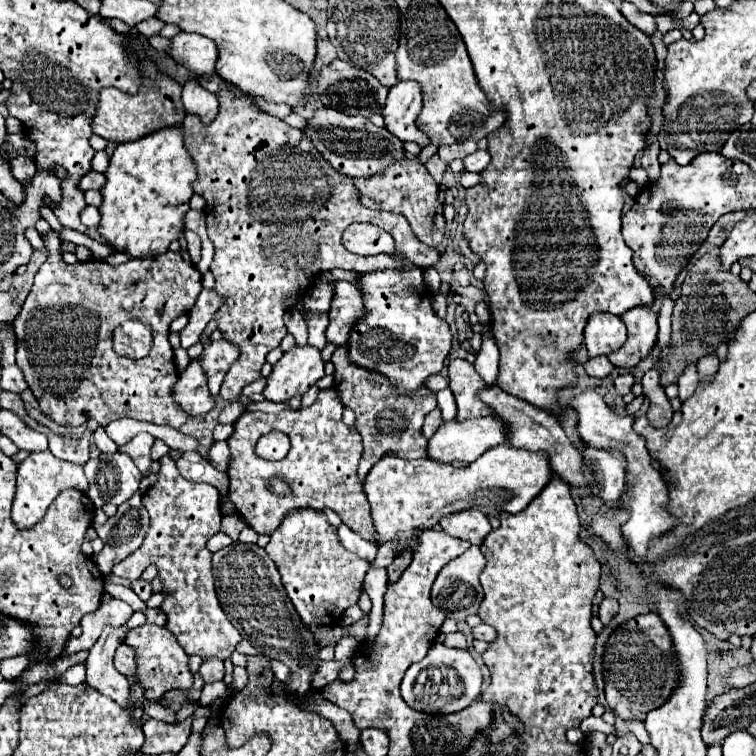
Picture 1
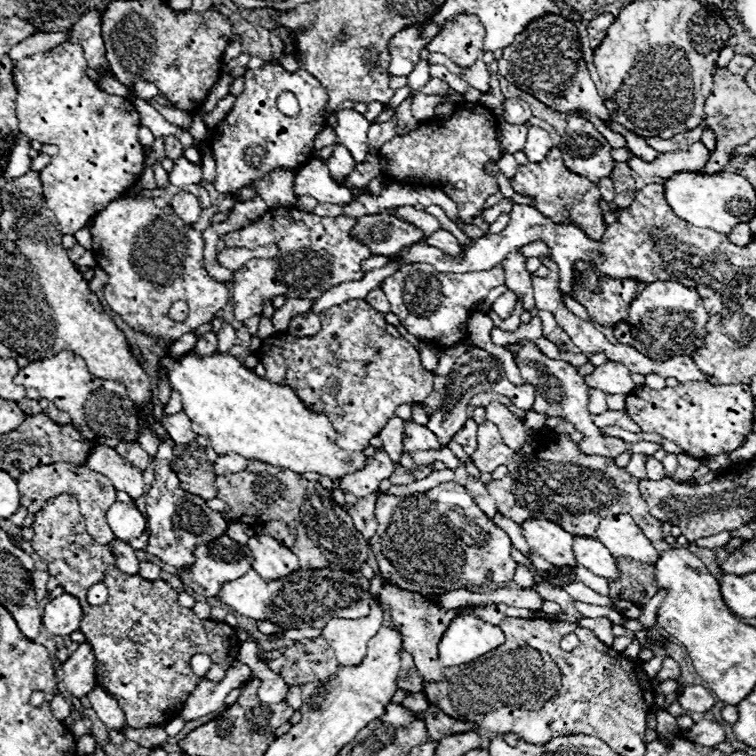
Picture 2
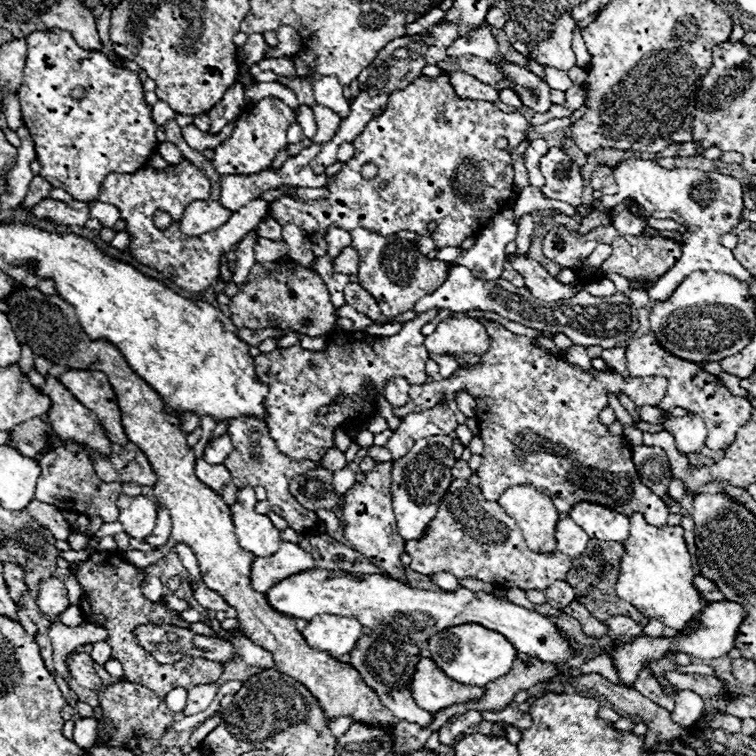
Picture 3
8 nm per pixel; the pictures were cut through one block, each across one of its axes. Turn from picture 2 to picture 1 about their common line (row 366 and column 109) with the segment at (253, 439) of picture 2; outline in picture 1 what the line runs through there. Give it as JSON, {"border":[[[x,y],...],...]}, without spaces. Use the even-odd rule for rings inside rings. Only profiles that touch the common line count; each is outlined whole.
{"border":[[[180,126],[158,130],[136,142],[118,144],[106,170],[106,182],[100,188],[100,236],[116,252],[126,252],[130,258],[150,258],[150,254],[168,252],[168,244],[184,232],[182,218],[190,210],[188,202],[194,194],[190,184],[194,178],[196,170],[190,154],[184,150]]]}

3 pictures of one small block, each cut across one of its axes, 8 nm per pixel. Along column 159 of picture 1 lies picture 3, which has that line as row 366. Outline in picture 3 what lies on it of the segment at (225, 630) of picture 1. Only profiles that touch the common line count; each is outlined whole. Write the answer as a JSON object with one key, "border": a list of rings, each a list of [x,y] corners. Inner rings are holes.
{"border":[[[494,322],[484,324],[490,334],[490,354],[482,356],[484,364],[470,370],[458,368],[456,376],[448,380],[430,380],[422,386],[412,386],[410,402],[404,408],[394,408],[394,414],[402,418],[410,412],[428,410],[446,394],[466,388],[478,402],[476,420],[484,452],[476,476],[480,478],[480,490],[486,500],[496,502],[506,488],[530,484],[546,494],[564,514],[578,502],[592,502],[624,516],[640,512],[652,526],[664,526],[670,516],[666,504],[640,482],[628,440],[612,436],[598,414],[608,406],[606,390],[626,392],[634,404],[656,406],[666,396],[668,380],[654,376],[622,380],[608,370],[588,374],[534,346],[530,338],[512,334]],[[598,480],[608,480],[608,490],[606,486],[598,490]]]}

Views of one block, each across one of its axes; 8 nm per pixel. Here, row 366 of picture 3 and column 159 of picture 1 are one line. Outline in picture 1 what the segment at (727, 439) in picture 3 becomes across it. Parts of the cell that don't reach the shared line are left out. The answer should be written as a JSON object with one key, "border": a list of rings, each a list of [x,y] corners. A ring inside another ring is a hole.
{"border":[[[142,624],[134,630],[128,632],[128,638],[124,638],[124,642],[134,648],[136,652],[136,678],[144,688],[144,696],[152,702],[158,702],[166,692],[170,690],[182,690],[182,692],[190,692],[192,684],[194,684],[194,674],[190,672],[188,664],[186,664],[186,654],[182,650],[180,644],[176,644],[176,638],[160,626],[152,626],[152,624]]]}

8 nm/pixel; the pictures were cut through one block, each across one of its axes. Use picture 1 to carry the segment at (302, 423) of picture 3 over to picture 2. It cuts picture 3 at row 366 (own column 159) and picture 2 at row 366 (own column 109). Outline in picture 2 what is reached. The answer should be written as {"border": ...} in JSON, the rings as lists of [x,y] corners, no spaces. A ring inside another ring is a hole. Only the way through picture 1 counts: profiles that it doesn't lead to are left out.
{"border":[[[364,300],[332,306],[320,314],[320,320],[322,330],[316,336],[296,338],[274,332],[262,340],[256,358],[266,368],[266,380],[294,388],[308,408],[330,418],[344,450],[364,450],[370,438],[394,418],[398,406],[430,396],[432,372],[422,366],[418,350]]]}

